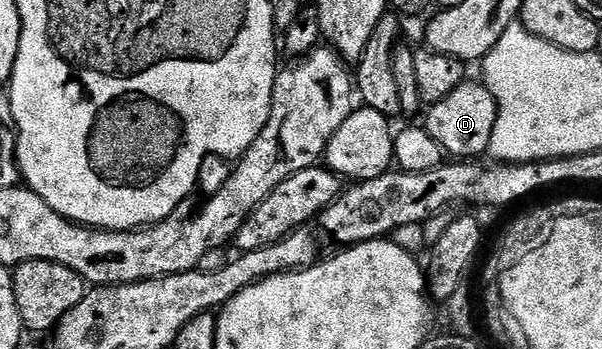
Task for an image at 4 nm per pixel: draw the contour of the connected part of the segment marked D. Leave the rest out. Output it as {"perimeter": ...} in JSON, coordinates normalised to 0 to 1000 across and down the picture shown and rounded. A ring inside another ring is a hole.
{"perimeter":[[[774,232],[749,255],[749,266],[736,278],[736,289],[718,298],[704,330],[706,375],[716,381],[723,404],[729,404],[733,430],[741,447],[759,461],[786,461],[804,447],[816,415],[826,344],[826,292],[804,235]]]}

